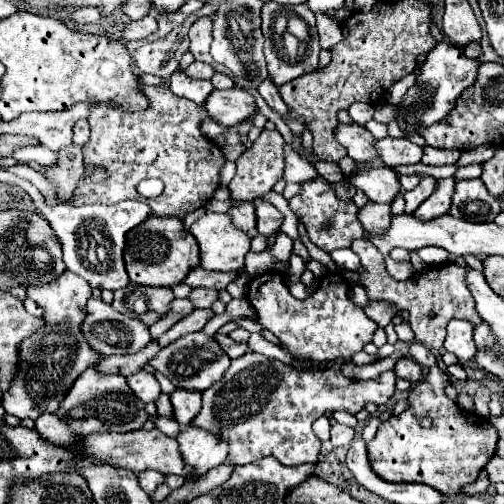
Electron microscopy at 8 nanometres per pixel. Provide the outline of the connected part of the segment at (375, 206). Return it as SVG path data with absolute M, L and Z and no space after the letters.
M368 202L360 214L360 224L366 230L366 234L384 234L386 226L390 226L390 206L388 204L378 204L378 202Z

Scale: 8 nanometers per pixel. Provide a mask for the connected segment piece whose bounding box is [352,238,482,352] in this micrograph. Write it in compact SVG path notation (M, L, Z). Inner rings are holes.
M368 238L354 240L352 250L362 260L364 272L362 272L360 284L366 288L368 298L370 300L388 300L388 302L396 304L400 312L408 310L410 312L408 322L416 334L416 340L422 342L428 350L436 352L442 348L444 338L446 338L446 324L452 318L462 318L462 320L468 320L472 324L482 320L474 308L474 298L466 286L466 270L464 268L460 268L452 262L446 262L442 266L432 266L424 272L418 272L404 282L398 282L386 272L384 256L376 250L374 244L370 244Z

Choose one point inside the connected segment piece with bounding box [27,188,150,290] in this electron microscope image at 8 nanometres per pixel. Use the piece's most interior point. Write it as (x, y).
(93, 237)

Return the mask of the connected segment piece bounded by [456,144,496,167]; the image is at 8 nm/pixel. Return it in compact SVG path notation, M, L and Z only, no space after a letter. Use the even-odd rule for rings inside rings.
M482 144L473 150L462 152L456 165L464 167L473 163L483 163L493 157L495 150L495 146L491 144Z

